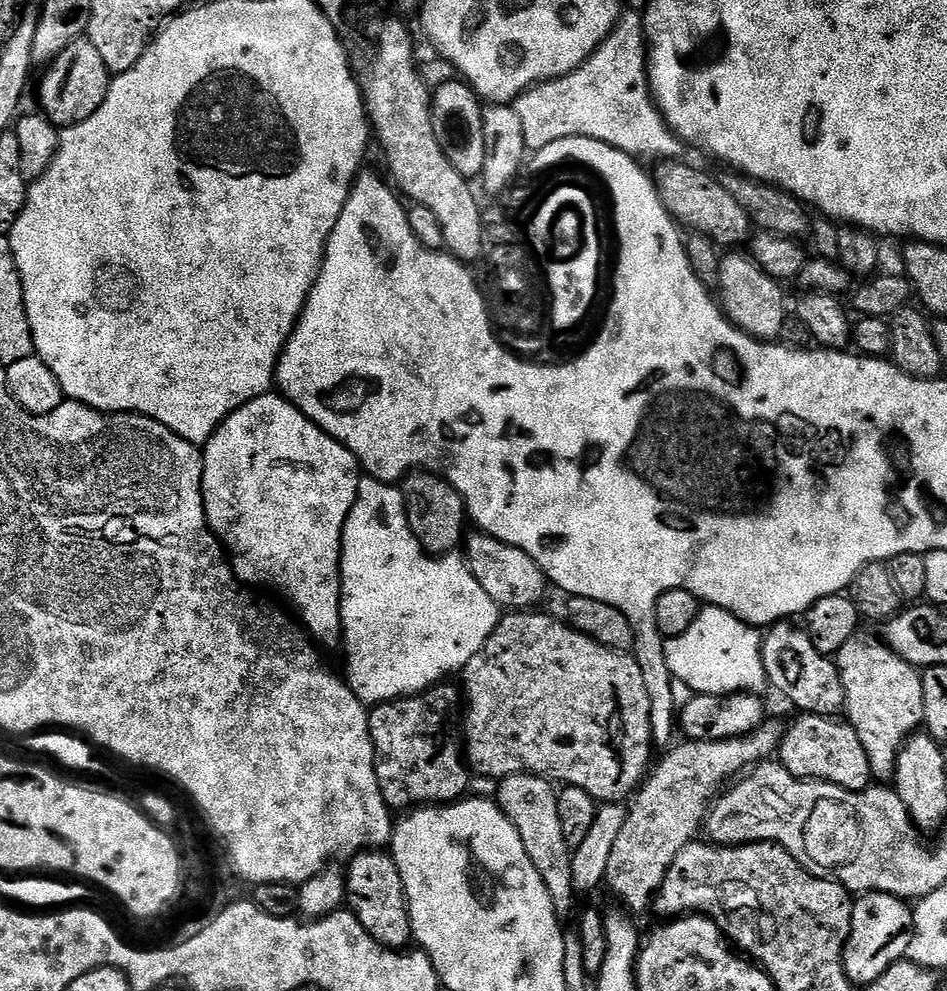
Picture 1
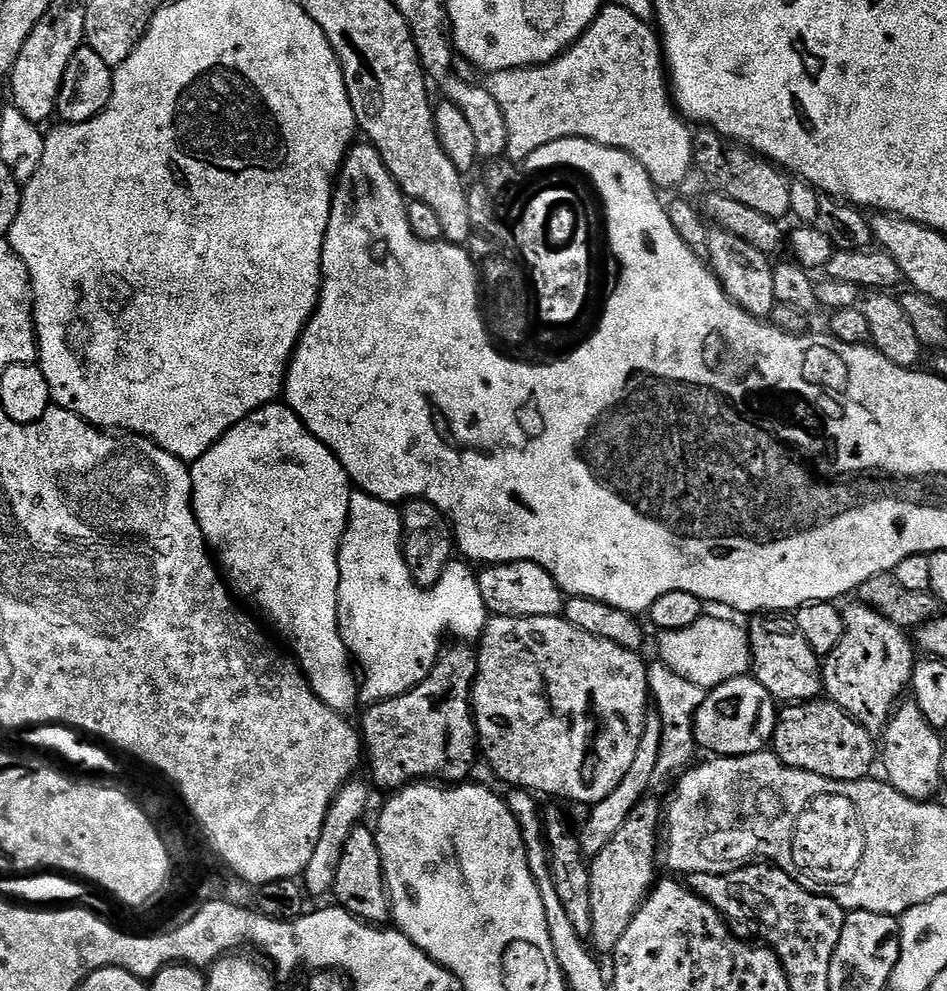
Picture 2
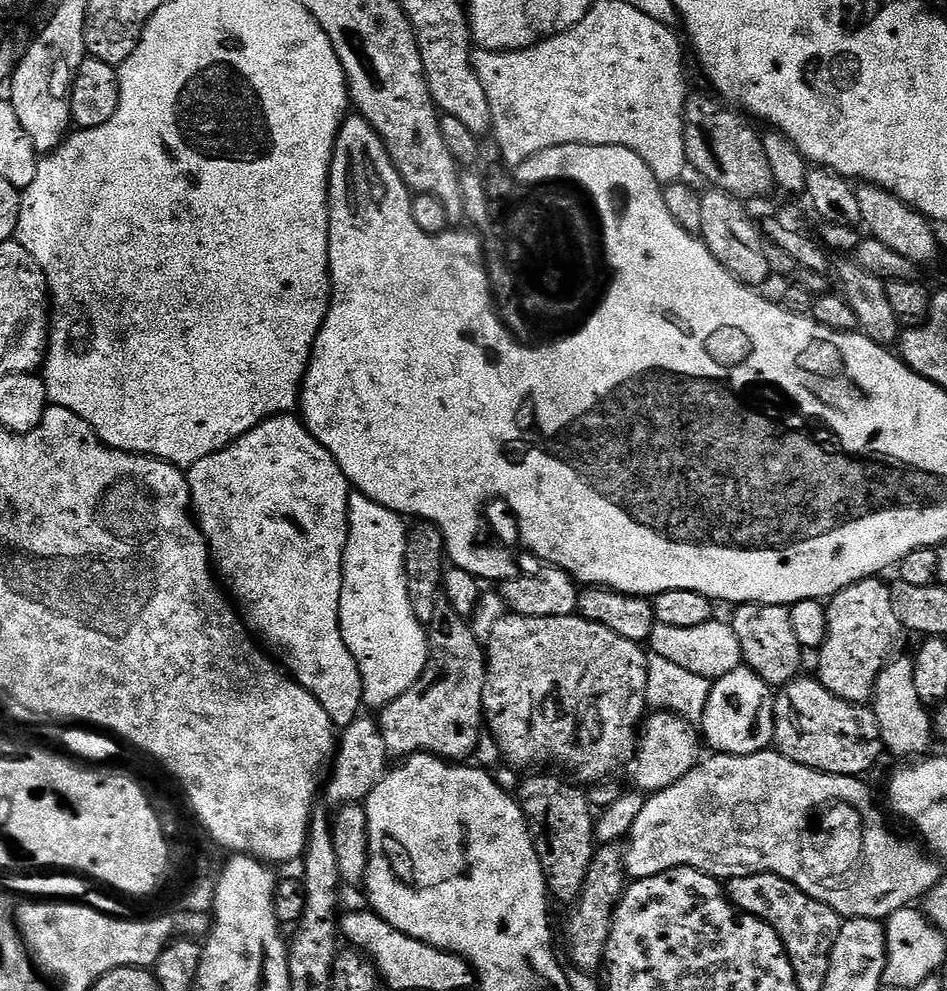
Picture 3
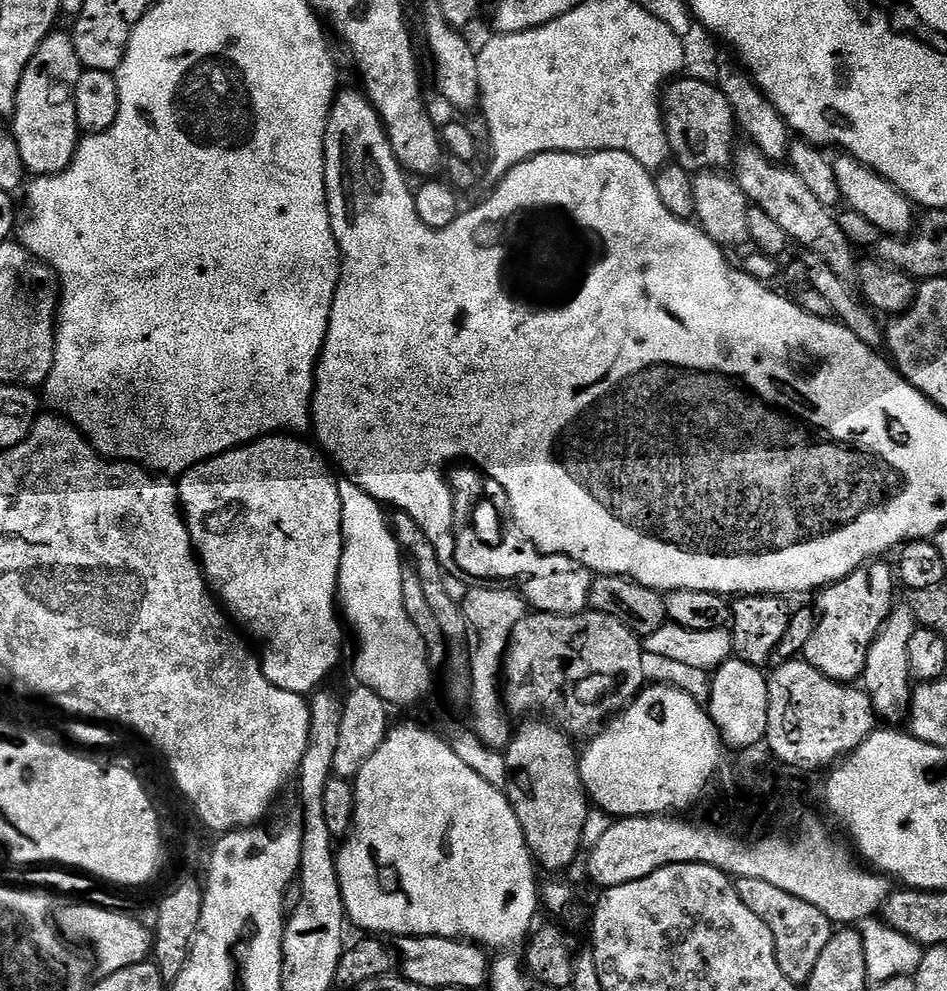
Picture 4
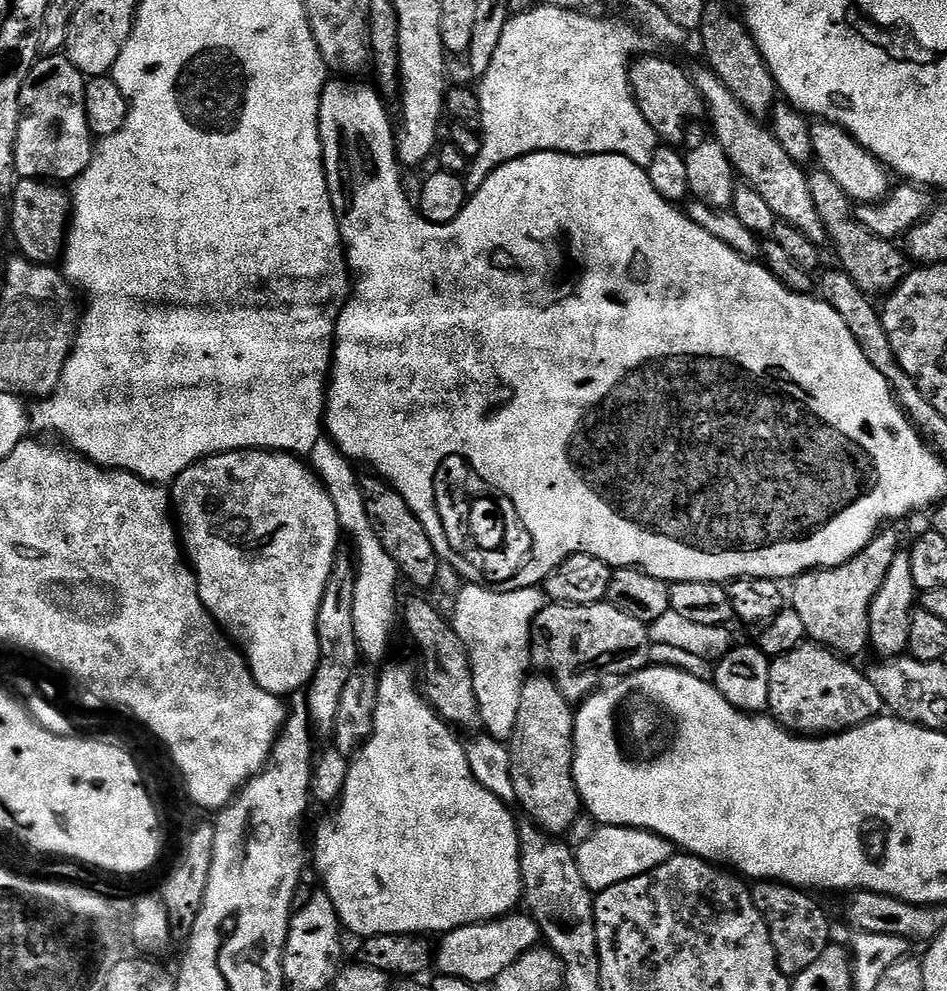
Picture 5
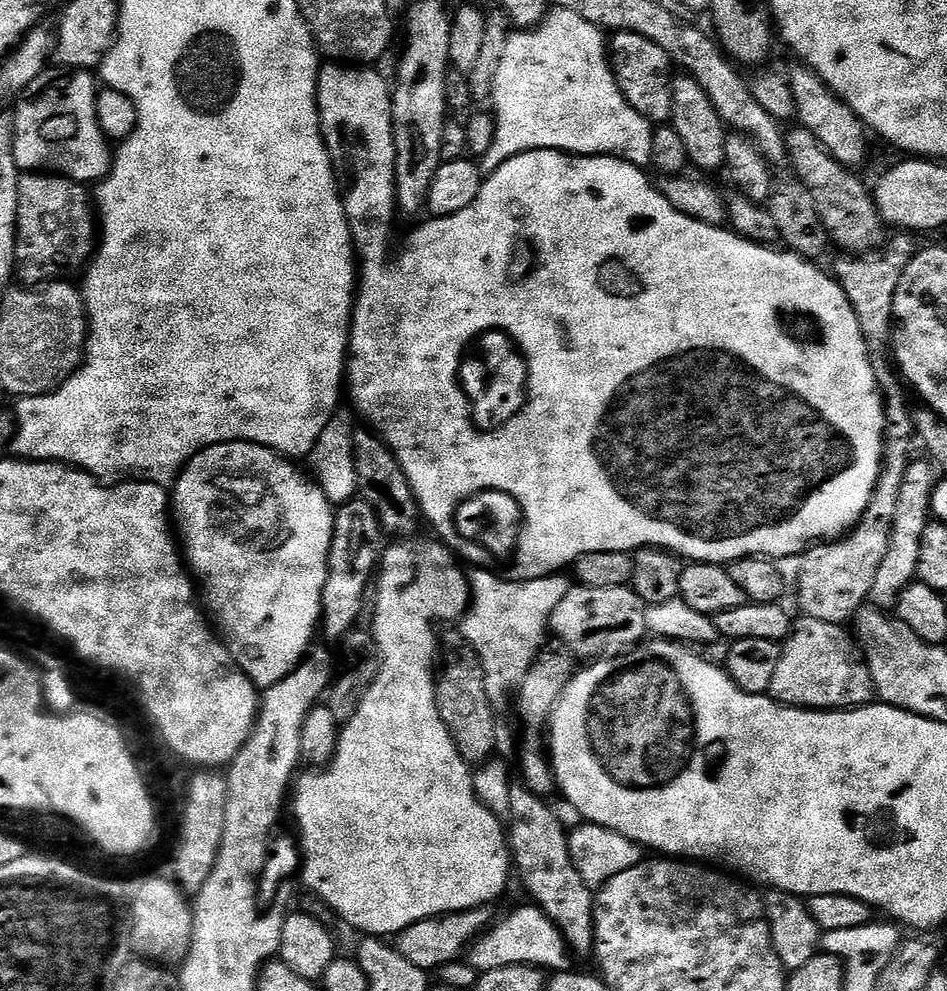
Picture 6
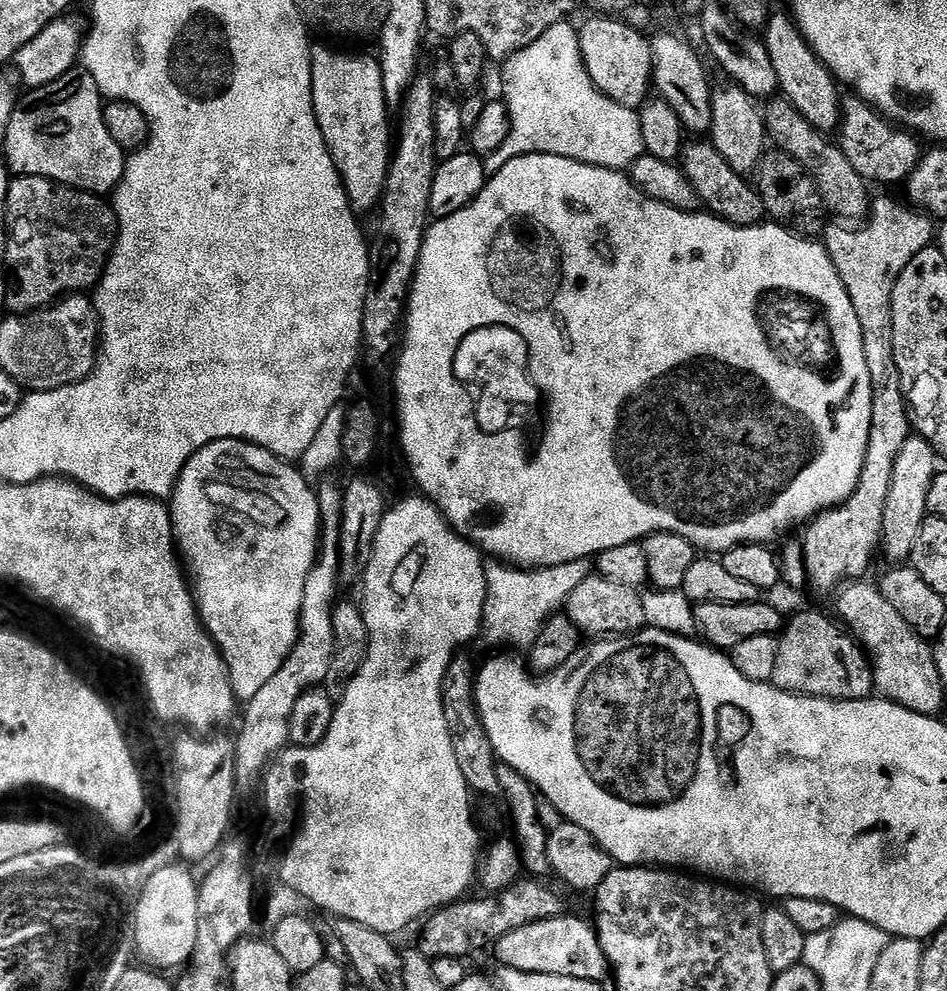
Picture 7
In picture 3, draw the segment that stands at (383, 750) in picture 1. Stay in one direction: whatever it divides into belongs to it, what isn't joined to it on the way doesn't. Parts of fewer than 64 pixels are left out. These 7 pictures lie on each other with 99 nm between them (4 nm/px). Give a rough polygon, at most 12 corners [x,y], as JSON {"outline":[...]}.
{"outline":[[437,596],[418,682],[378,712],[389,757],[464,762],[485,645]]}

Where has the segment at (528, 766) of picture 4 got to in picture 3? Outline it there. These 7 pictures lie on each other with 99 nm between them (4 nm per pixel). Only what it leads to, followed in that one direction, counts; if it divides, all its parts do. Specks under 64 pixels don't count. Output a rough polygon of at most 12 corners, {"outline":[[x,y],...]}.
{"outline":[[524,776],[520,812],[548,895],[575,901],[594,851],[585,789]]}

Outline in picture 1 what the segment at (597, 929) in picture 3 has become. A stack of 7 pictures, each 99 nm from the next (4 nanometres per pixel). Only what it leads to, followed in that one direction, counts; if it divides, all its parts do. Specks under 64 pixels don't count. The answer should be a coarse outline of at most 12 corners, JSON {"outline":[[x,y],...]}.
{"outline":[[783,723],[673,743],[631,801],[604,884],[649,911],[729,782]]}

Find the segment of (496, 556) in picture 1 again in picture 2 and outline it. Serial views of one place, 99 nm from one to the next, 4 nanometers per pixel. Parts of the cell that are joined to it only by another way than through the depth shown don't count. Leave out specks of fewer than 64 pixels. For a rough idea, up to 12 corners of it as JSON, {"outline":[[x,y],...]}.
{"outline":[[529,560],[484,566],[478,579],[492,616],[542,618],[566,593]]}

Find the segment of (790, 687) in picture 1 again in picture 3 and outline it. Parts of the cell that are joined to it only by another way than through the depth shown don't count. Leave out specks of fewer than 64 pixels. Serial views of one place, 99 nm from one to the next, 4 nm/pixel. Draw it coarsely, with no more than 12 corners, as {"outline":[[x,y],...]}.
{"outline":[[737,604],[740,659],[770,686],[801,675],[792,608]]}

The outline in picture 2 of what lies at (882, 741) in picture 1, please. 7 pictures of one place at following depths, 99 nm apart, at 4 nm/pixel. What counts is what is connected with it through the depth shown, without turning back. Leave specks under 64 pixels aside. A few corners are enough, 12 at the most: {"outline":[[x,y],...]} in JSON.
{"outline":[[867,604],[822,660],[827,699],[880,734],[909,691],[909,633]]}

